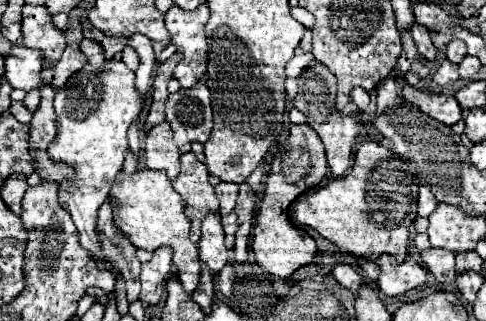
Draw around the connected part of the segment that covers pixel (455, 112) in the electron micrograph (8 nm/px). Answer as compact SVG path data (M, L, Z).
M418 92L418 96L408 96L408 100L416 104L424 114L434 116L434 120L440 120L442 124L452 126L462 120L462 108L454 96Z

